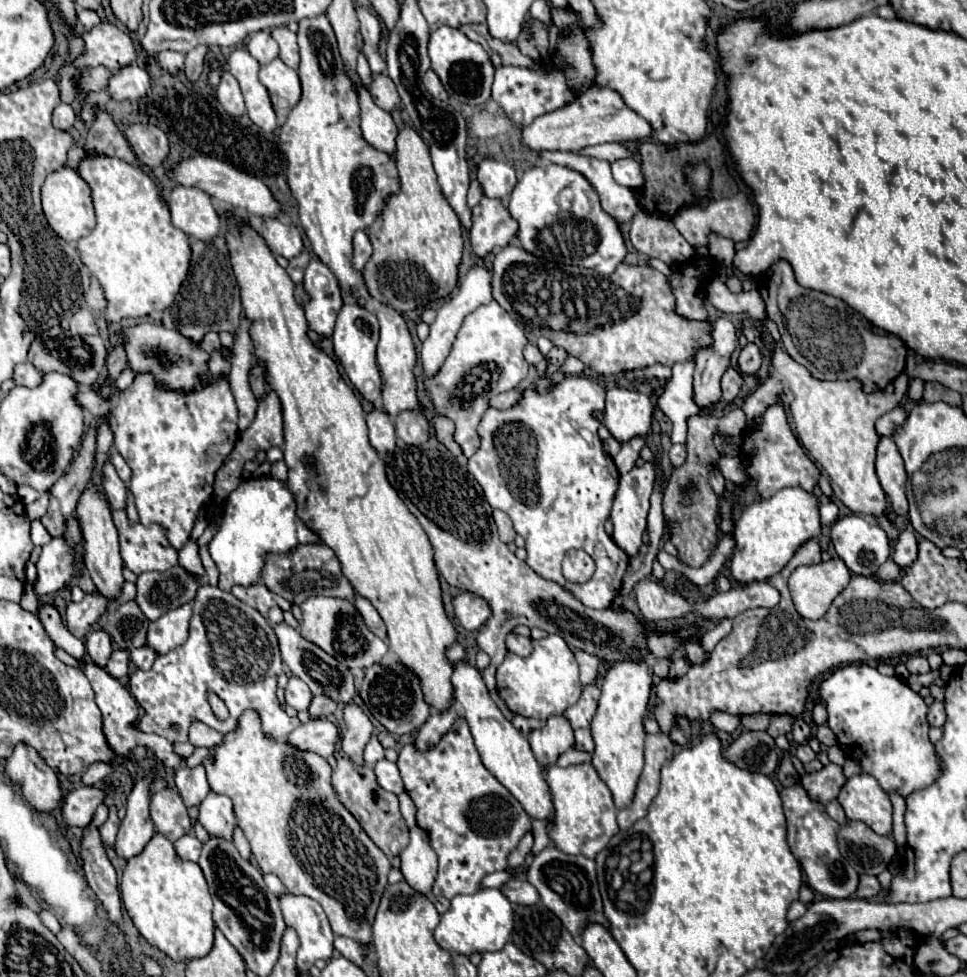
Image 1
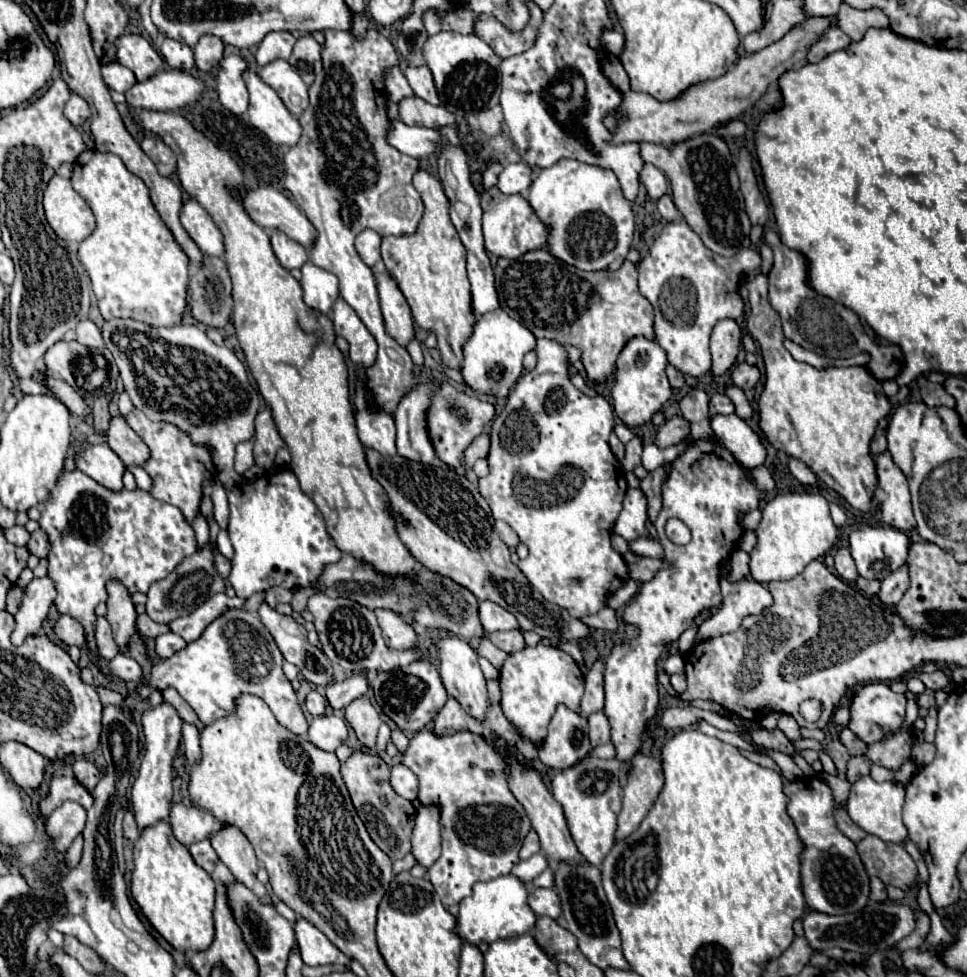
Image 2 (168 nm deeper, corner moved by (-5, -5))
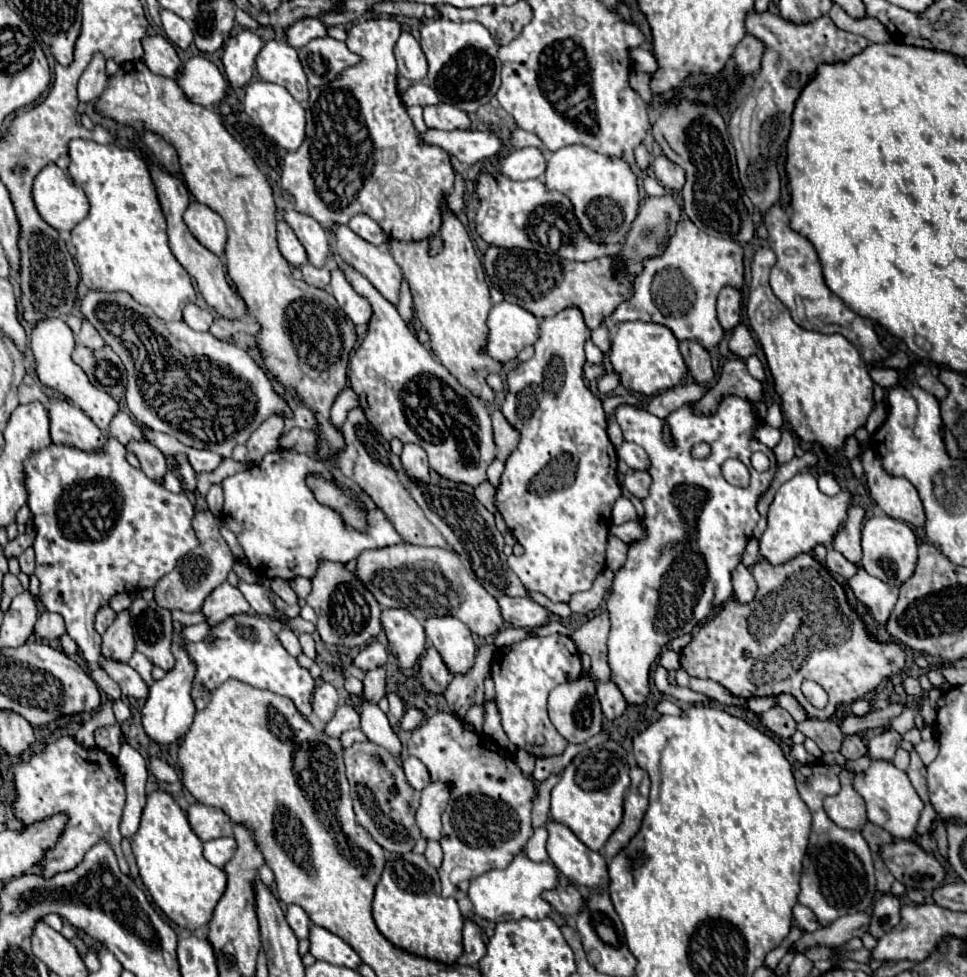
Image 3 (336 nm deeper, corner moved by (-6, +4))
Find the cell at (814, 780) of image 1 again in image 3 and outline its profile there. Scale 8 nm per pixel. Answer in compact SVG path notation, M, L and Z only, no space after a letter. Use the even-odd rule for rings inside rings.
M885 729L883 733L875 735L871 741L869 741L869 747L867 747L867 755L871 759L883 759L883 761L893 761L895 757L895 751L897 751L897 745L901 741L901 735L893 729Z

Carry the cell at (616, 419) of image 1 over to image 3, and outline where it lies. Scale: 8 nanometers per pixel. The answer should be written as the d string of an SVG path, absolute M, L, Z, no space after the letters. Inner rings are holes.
M645 321L621 323L613 337L609 359L615 373L619 373L621 377L621 385L641 395L655 395L659 391L671 389L679 385L681 379L687 375L687 365L681 357L677 337L673 337L673 331L669 327L657 323Z

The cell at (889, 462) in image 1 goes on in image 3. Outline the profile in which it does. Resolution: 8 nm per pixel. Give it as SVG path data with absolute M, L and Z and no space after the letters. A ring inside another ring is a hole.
M873 449L863 453L863 467L869 493L885 515L911 523L913 527L921 527L925 523L925 511L917 489L913 489L907 479L887 475L881 467L879 455Z

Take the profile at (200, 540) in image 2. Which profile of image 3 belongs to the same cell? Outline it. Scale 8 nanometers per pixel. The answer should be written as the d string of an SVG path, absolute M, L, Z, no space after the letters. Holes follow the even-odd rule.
M179 453L179 455L175 455L175 459L177 459L177 473L179 473L185 489L195 491L197 489L197 477L195 477L195 471L193 471L187 455L185 453Z

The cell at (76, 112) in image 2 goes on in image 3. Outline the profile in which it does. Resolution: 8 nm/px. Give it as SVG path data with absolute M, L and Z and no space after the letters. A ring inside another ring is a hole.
M95 53L93 59L89 61L87 69L83 71L79 79L79 101L83 103L93 103L105 89L107 83L107 73L105 73L105 57L103 53Z

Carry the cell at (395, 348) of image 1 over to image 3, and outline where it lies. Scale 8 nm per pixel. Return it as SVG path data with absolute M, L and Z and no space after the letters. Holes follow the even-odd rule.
M335 225L333 249L343 261L353 265L371 285L393 305L399 303L399 285L403 271L393 259L393 255L381 247L375 247L353 233L347 225Z

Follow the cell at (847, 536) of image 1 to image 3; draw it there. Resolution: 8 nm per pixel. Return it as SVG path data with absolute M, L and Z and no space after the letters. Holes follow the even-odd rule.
M887 515L867 519L863 525L861 565L869 575L879 577L881 581L885 581L889 585L901 587L913 575L913 569L917 567L917 537L911 531L911 527L903 521L891 519Z

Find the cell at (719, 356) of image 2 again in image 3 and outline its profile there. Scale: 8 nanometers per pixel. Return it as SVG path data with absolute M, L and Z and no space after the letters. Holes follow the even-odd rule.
M723 287L717 301L717 317L725 331L733 329L739 323L741 313L741 291L735 287Z

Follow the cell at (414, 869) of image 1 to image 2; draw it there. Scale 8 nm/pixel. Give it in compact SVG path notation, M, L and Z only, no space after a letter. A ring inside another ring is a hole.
M422 806L416 814L412 832L412 854L416 862L430 868L440 858L440 810L438 806Z

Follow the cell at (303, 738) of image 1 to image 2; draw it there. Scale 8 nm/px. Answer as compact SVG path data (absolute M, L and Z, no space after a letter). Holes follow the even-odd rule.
M336 714L318 716L312 720L308 728L308 740L324 752L334 752L340 744L346 742L346 738L348 738L346 722Z

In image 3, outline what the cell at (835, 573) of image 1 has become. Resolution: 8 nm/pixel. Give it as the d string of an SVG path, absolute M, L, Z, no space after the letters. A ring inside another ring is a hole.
M851 507L847 523L833 539L833 549L843 553L851 563L861 561L861 553L863 553L861 551L861 525L863 525L863 519L865 519L865 509Z

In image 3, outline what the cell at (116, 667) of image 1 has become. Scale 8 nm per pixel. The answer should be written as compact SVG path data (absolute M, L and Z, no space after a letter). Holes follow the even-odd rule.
M133 653L133 657L129 659L129 665L141 675L141 679L147 683L147 685L151 685L153 683L153 677L151 677L151 669L153 669L153 665L151 665L151 661L145 657L145 655L141 655L141 653Z

